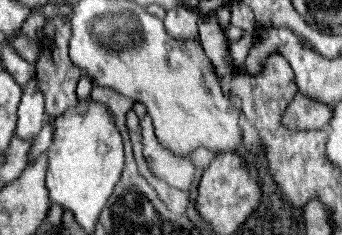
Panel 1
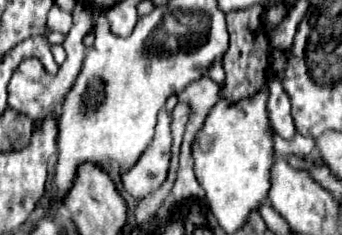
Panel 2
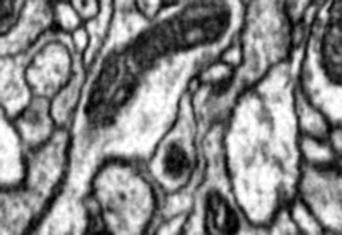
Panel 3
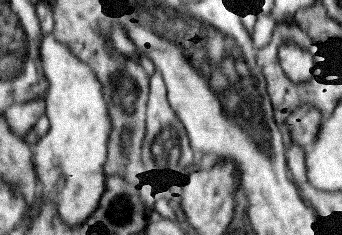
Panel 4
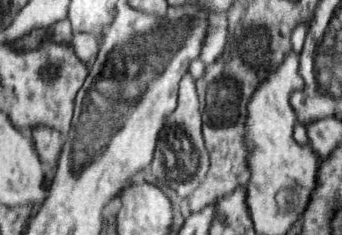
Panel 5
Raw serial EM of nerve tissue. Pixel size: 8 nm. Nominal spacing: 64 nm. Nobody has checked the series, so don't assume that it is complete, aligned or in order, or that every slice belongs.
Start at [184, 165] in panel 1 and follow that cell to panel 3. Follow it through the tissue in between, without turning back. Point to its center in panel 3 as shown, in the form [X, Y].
[172, 166]

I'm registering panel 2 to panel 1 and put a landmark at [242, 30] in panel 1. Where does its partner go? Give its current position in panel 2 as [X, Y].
[57, 38]

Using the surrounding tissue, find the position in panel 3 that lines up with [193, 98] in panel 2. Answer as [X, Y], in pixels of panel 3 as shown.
[214, 85]

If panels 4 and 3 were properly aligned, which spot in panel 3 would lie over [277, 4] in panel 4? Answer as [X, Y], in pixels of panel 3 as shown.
[67, 15]

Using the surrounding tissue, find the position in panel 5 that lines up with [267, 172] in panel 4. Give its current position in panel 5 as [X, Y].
[77, 182]

